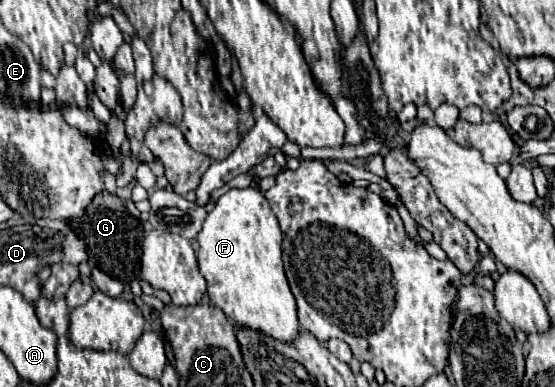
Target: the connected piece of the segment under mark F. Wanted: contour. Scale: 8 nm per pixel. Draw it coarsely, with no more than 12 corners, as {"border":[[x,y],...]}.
{"border":[[257,186],[229,188],[197,236],[235,324],[299,334],[281,230]]}

